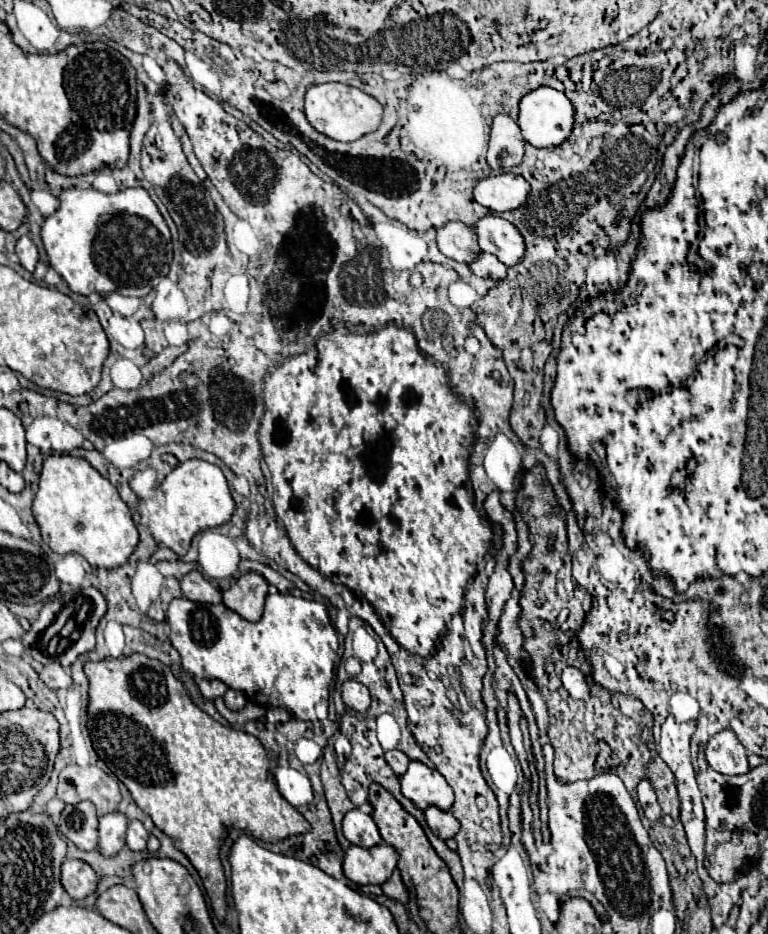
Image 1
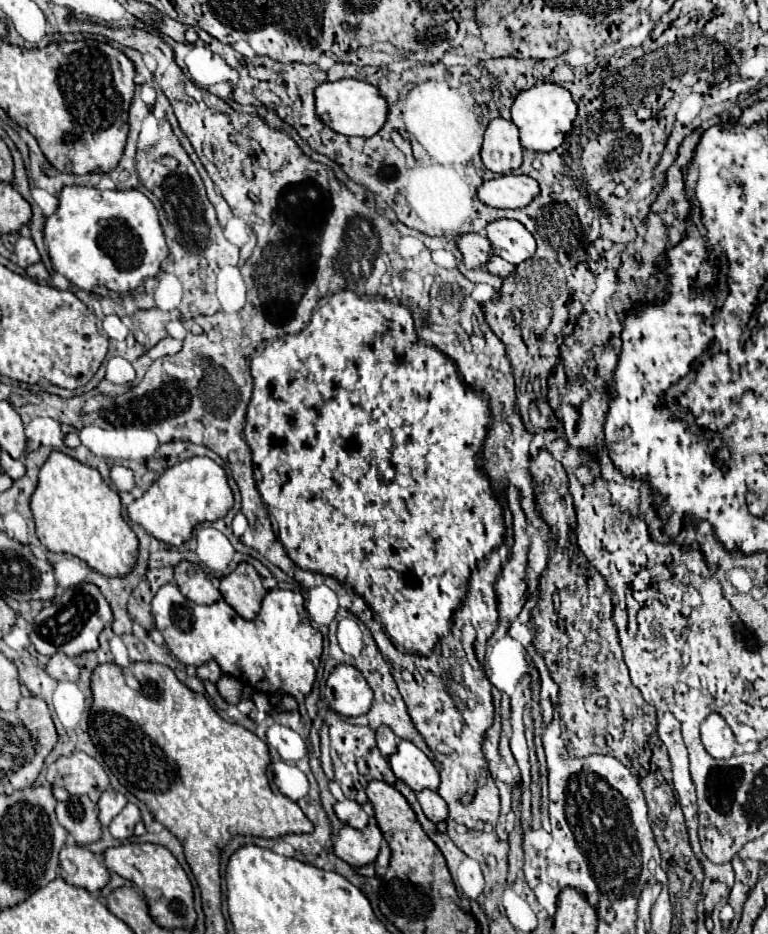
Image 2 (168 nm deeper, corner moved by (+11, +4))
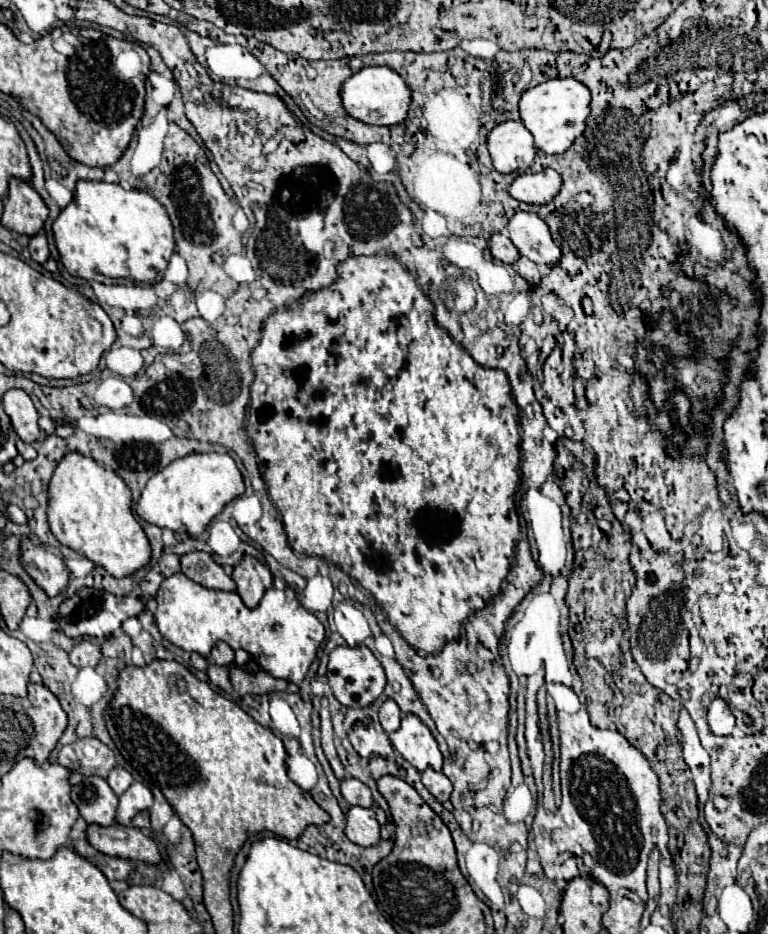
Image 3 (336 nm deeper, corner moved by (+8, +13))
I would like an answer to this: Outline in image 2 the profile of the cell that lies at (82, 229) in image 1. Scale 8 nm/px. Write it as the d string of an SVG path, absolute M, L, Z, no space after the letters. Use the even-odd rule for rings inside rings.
M67 186L59 194L59 208L45 222L45 242L53 262L53 270L63 274L81 290L105 286L111 292L137 290L147 278L155 278L161 262L167 258L163 228L159 224L153 202L139 190L97 190L93 186Z

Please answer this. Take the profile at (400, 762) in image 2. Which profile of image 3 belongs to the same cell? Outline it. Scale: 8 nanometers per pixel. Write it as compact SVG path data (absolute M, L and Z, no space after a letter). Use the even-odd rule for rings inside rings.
M416 715L402 717L400 729L390 733L390 741L394 749L418 771L424 771L426 767L442 771L442 753L438 743Z

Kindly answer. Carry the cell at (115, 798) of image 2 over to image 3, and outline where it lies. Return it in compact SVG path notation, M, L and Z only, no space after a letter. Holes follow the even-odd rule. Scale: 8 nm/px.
M114 767L106 781L108 781L108 785L112 787L112 791L116 795L122 795L132 785L132 775L128 771L124 771L122 767Z

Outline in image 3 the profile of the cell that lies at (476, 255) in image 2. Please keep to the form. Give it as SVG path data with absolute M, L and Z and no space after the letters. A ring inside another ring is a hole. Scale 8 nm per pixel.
M494 233L488 239L488 251L496 261L502 263L514 263L518 257L518 249L512 245L506 233Z

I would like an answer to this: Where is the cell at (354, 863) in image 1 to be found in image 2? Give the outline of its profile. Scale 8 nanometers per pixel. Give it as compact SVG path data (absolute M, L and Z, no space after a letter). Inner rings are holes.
M345 824L335 838L335 856L347 860L351 866L361 868L373 862L379 854L379 844L383 834L377 826L365 826L363 830L355 830L353 826Z

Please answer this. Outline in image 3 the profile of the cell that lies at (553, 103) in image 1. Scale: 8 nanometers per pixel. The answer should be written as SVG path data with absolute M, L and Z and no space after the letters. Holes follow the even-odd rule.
M556 77L524 91L518 109L524 127L534 137L534 147L548 155L558 155L564 153L578 135L582 135L584 121L590 113L588 105L590 105L590 91L580 81L576 81L574 77L564 79Z

